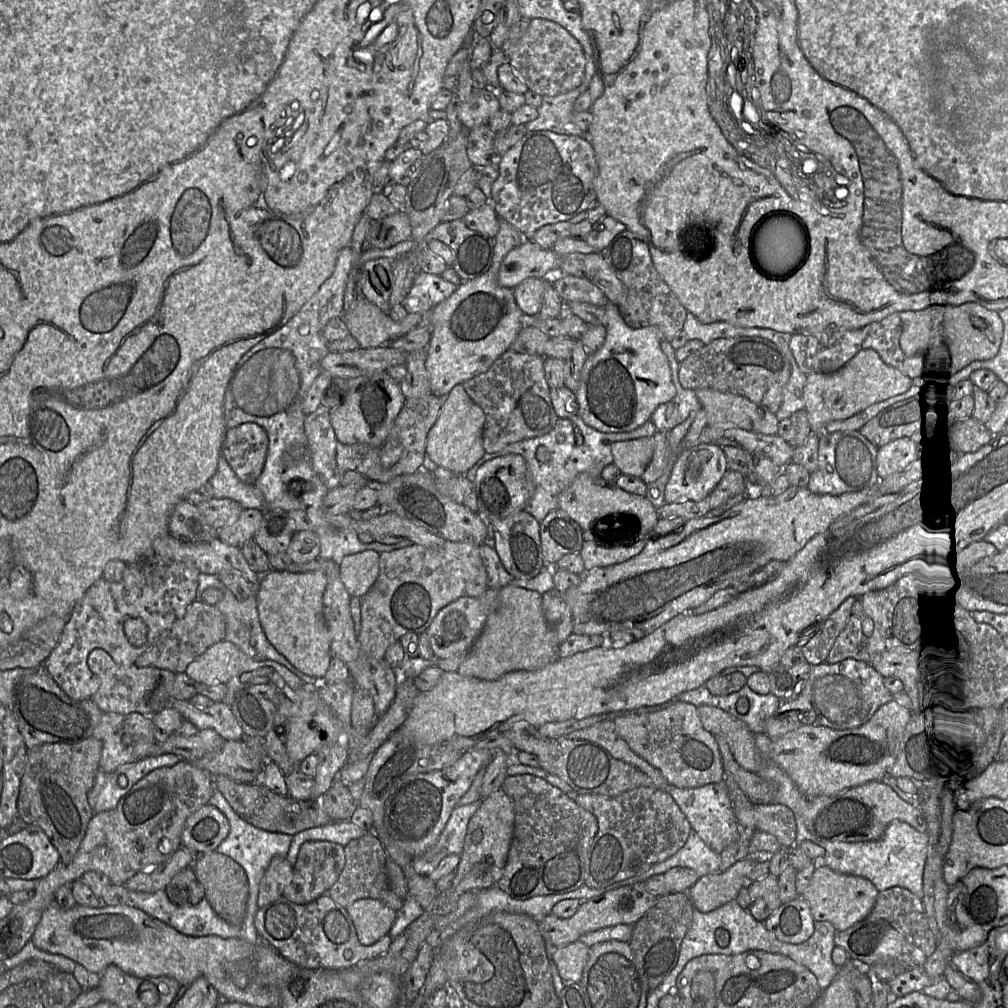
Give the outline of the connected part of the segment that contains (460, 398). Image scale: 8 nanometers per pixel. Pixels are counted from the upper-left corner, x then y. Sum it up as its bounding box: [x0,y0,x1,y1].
[426,383,485,475]

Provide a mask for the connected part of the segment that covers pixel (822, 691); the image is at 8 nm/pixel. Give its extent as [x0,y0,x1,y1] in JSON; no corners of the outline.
[802,658,893,730]

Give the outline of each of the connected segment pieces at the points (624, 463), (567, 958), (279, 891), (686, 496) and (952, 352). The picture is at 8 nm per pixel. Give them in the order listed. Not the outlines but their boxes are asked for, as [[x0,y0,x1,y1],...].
[[611,437,654,477],[551,941,590,983],[258,857,292,908],[665,443,728,503],[898,303,1004,376]]

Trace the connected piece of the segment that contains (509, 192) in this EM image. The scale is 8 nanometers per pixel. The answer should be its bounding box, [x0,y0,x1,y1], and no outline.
[490,130,598,240]

